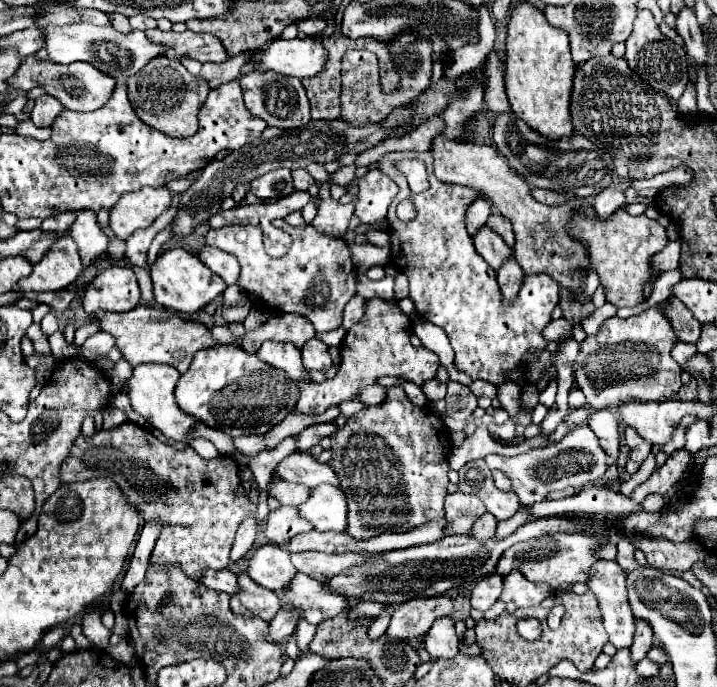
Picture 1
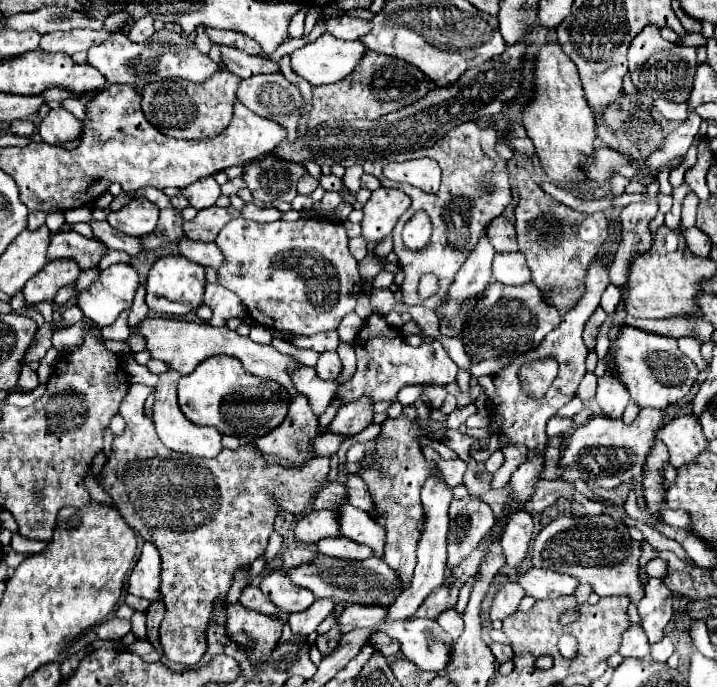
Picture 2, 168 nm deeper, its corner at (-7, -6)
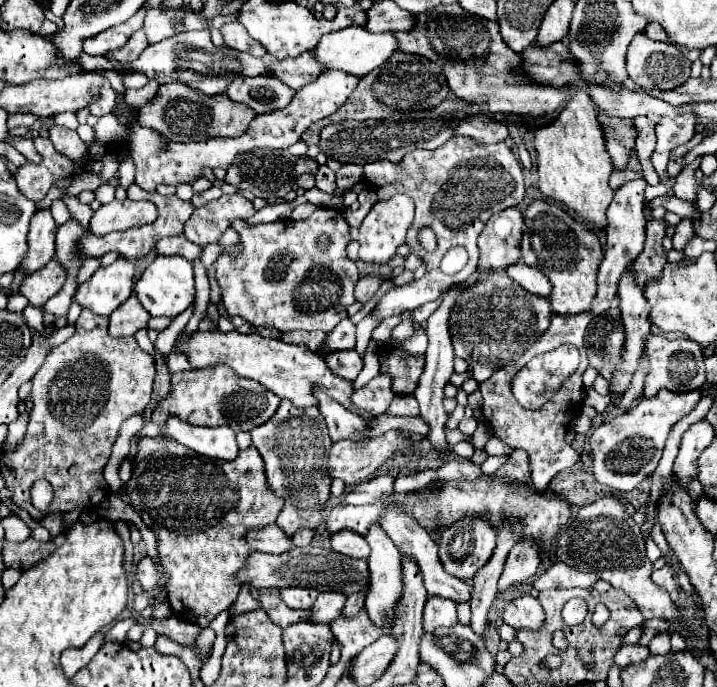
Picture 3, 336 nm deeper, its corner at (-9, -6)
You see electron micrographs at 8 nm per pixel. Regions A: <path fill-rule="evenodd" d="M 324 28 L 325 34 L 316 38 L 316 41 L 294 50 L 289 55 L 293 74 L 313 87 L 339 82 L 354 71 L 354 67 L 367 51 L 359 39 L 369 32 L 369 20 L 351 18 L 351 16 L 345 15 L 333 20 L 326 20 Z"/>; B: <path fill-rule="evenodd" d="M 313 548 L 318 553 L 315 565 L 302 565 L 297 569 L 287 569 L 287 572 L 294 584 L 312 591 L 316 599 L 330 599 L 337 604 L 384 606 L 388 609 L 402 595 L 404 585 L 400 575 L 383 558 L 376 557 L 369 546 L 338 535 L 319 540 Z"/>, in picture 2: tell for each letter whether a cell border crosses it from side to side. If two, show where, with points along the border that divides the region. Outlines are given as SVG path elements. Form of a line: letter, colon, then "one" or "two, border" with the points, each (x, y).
A: two, border (325, 33), (340, 39), (358, 39)
B: two, border (318, 554), (322, 553), (325, 556), (340, 557), (348, 560), (363, 559), (375, 555)

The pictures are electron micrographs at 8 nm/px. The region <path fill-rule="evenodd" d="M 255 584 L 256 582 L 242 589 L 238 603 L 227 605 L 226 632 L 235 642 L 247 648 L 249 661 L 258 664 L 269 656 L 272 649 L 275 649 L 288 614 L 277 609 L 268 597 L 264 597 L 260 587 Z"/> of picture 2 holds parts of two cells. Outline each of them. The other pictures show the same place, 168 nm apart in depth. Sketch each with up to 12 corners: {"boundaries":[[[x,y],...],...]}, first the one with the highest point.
{"boundaries":[[[255,583],[245,586],[239,605],[268,615],[279,615],[286,622],[288,614],[264,597]],[[234,603],[226,632],[258,664],[275,649],[285,621]]]}

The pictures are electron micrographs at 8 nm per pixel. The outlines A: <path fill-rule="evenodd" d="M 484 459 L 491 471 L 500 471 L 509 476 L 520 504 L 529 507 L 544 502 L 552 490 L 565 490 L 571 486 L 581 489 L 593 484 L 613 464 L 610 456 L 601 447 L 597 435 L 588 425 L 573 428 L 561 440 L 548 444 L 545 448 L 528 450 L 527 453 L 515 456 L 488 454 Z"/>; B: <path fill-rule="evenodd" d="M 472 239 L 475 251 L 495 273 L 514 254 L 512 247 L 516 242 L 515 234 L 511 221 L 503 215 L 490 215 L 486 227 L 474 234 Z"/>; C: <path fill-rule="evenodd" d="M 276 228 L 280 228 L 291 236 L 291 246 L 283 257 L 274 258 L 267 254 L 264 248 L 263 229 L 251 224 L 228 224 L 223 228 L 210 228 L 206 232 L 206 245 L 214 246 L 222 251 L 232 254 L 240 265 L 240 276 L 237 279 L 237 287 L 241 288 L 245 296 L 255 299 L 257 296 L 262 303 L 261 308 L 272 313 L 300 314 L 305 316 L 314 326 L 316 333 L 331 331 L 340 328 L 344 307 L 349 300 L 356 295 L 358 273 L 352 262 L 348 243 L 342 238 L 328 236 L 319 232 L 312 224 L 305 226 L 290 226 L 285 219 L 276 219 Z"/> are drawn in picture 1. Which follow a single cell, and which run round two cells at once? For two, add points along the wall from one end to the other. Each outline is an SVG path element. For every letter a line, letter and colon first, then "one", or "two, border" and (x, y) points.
A: one
B: two, border (486, 227), (496, 232), (511, 247)
C: one

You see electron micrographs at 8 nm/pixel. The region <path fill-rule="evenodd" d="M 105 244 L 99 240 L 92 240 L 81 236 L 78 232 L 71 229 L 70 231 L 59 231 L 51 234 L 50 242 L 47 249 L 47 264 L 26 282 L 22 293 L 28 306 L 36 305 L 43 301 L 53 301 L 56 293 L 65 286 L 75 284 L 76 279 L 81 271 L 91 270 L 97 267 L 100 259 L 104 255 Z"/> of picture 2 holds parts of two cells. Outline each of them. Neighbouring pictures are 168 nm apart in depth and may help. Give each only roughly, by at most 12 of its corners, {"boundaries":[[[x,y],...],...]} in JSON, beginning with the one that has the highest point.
{"boundaries":[[[78,232],[51,234],[47,262],[71,259],[81,271],[97,267],[105,244]],[[63,258],[26,282],[28,306],[53,301],[65,286],[75,284],[81,269]]]}

